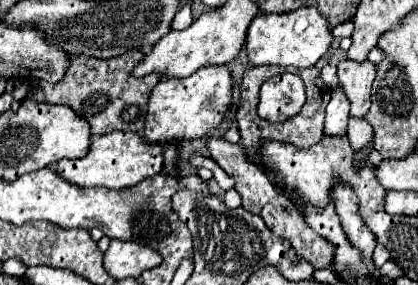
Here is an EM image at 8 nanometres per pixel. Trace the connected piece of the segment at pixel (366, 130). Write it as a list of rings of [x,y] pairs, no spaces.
[[[350,118],[350,122],[348,122],[348,140],[350,140],[350,146],[356,152],[356,156],[354,156],[354,166],[356,168],[368,164],[366,148],[372,142],[372,138],[374,138],[374,130],[366,120]]]

